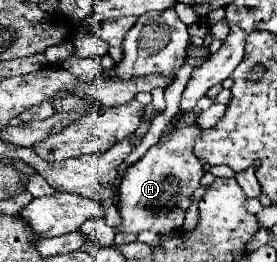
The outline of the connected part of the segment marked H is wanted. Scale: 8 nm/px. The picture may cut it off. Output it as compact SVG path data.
M198 125L172 127L168 139L162 145L154 145L148 153L136 161L124 175L120 185L120 215L122 225L118 231L140 233L176 233L184 223L184 213L190 205L190 195L198 189L200 177L204 175L202 163L192 153L194 139L200 135Z

